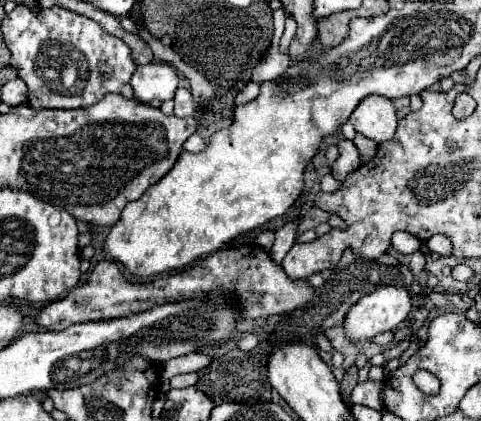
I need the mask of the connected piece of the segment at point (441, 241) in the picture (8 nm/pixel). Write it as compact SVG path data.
M432 235L432 237L426 241L426 245L428 245L428 249L430 249L432 253L438 253L438 255L442 255L442 257L452 255L452 243L450 243L450 239L448 239L446 235Z

